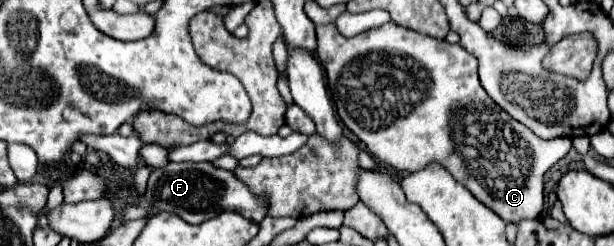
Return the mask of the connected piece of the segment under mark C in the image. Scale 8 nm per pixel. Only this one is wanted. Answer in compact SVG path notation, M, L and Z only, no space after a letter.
M392 22L354 38L344 38L334 24L324 24L316 26L316 36L316 56L326 70L336 112L374 158L398 172L418 172L438 162L502 220L520 222L520 218L540 216L544 208L544 174L570 152L572 140L542 140L530 128L496 108L488 100L488 94L484 94L478 80L478 60L470 52L460 44L448 44L446 40L436 40Z

